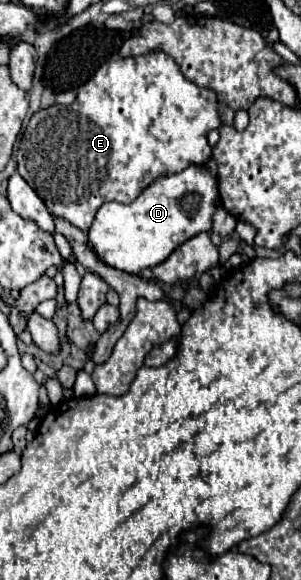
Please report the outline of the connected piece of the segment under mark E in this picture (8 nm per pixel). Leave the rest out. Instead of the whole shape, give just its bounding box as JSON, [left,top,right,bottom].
[17,51,221,233]

